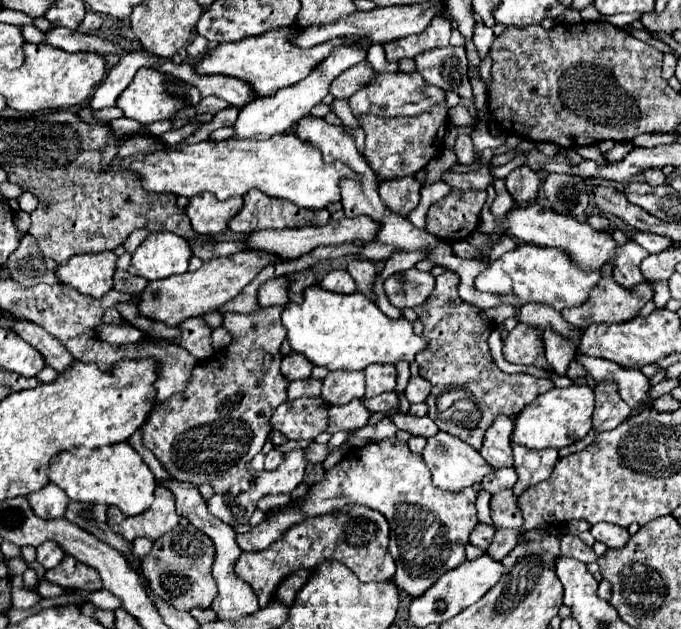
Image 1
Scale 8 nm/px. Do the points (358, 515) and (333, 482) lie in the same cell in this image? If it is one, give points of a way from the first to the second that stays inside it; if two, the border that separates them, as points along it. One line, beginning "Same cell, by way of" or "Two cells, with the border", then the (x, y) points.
Two cells, with the border (296, 524), (316, 518), (317, 516), (336, 512), (350, 505), (366, 506), (367, 508), (378, 510), (385, 516), (390, 526), (388, 549), (393, 558)

